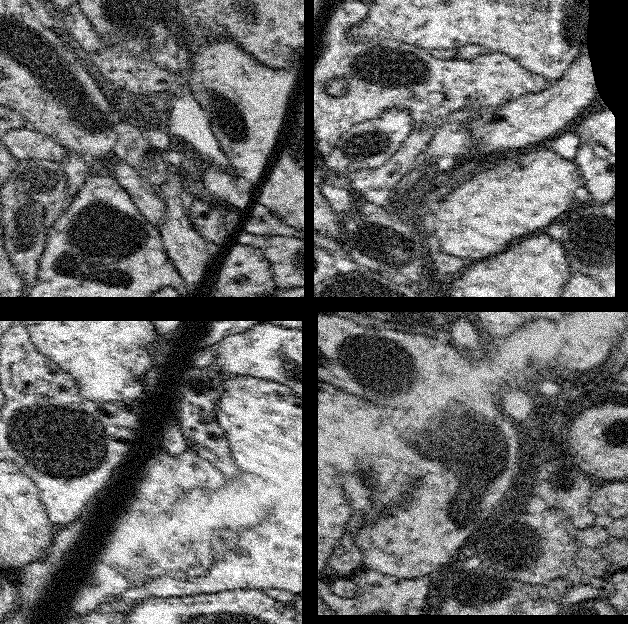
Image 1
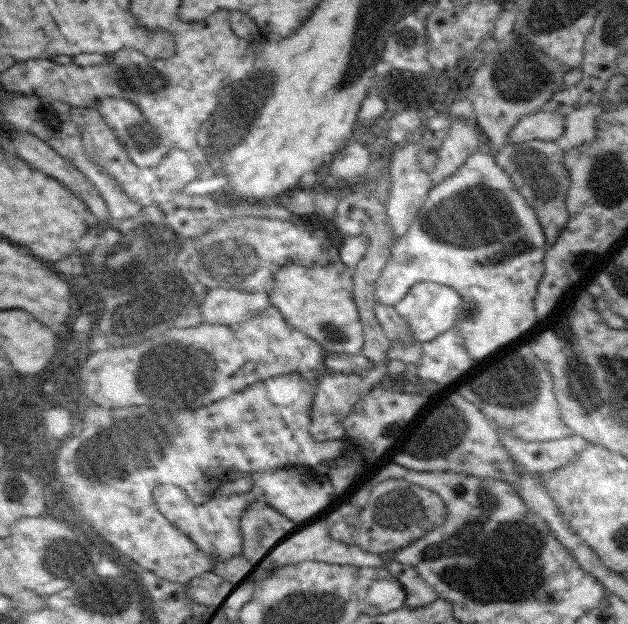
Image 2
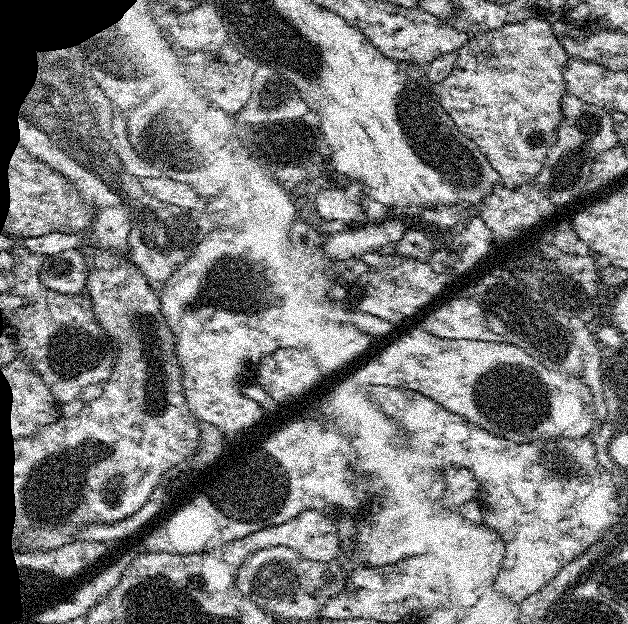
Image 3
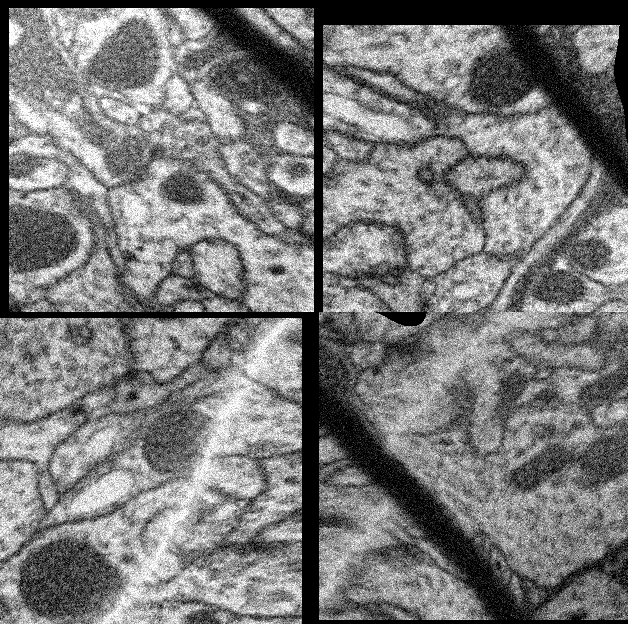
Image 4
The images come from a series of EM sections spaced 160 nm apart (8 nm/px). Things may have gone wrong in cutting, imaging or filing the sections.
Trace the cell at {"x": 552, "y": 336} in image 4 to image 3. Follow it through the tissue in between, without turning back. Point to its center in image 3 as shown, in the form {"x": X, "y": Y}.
{"x": 613, "y": 49}

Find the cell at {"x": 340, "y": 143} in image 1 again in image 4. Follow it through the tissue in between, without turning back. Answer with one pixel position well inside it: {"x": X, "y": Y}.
{"x": 504, "y": 385}

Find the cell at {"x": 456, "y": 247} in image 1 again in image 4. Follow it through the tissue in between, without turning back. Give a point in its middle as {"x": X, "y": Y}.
{"x": 546, "y": 503}

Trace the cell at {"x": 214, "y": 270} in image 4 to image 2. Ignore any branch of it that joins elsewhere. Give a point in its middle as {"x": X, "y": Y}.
{"x": 431, "y": 309}

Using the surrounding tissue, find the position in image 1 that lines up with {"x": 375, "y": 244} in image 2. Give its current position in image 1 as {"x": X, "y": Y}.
{"x": 201, "y": 256}

